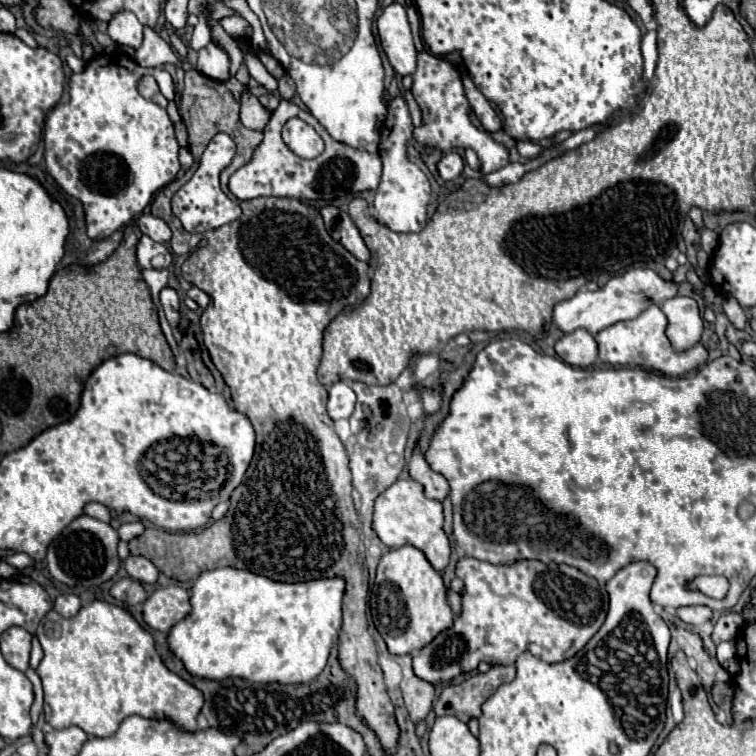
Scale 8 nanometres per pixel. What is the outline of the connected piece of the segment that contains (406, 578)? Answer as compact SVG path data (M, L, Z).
M412 545L390 549L380 559L368 605L372 621L392 655L408 655L426 647L454 621L454 615L446 603L446 587L442 577L428 563L424 553Z

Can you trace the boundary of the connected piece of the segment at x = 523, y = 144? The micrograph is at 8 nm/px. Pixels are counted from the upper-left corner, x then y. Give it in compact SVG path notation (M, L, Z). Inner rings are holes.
M520 141L518 145L516 145L516 149L518 149L518 153L524 157L524 159L532 159L532 157L536 157L542 149L540 149L540 145L538 143L532 143L532 141Z

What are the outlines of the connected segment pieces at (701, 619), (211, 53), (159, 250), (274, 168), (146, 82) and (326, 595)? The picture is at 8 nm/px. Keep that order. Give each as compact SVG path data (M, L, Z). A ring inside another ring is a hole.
M678 607L676 615L684 623L692 623L692 625L700 625L712 619L712 611L708 607Z
M208 43L204 49L198 51L198 71L206 77L212 77L216 81L228 81L228 55L218 47L216 43Z
M142 235L140 243L138 243L138 263L140 263L140 267L142 267L142 269L152 269L152 263L150 263L150 261L152 261L152 257L156 257L156 255L166 255L166 265L164 265L164 267L170 265L172 255L170 255L168 247L162 245L162 243L152 241L152 239L146 237L146 235Z
M282 95L280 96L280 104L271 114L266 129L264 129L264 139L262 139L262 143L258 145L258 149L254 151L254 157L252 157L244 167L240 167L240 169L228 179L228 189L230 189L240 201L250 201L250 199L256 199L256 197L290 197L290 199L302 199L302 201L304 201L304 199L310 199L310 201L322 199L322 201L328 201L328 203L330 203L330 201L334 201L334 199L344 197L344 193L348 193L348 191L350 191L350 193L362 193L362 191L368 191L368 189L376 189L376 187L378 187L378 183L380 183L380 173L382 173L382 163L380 163L380 157L378 157L378 155L368 153L368 151L358 151L358 149L352 149L352 147L348 147L348 145L344 145L344 143L340 143L340 141L334 141L334 139L328 135L328 131L326 131L308 111L300 109L300 107L292 102L292 99L288 101L288 99L282 99ZM292 115L298 115L298 117L304 119L308 125L312 125L312 127L318 131L318 135L324 139L326 149L324 149L324 153L318 155L316 159L310 159L310 161L300 159L300 157L294 155L294 153L286 147L286 143L282 141L283 125Z
M144 77L142 81L140 81L140 95L142 97L146 97L146 99L150 99L150 101L154 101L154 103L158 103L160 107L166 107L166 99L164 99L164 95L160 93L160 89L158 89L158 85L156 85L156 81L152 79L152 77Z
M232 567L224 569L212 569L204 571L192 585L190 589L190 615L182 621L178 621L170 633L168 633L168 647L172 649L174 657L178 657L184 663L184 669L194 675L194 677L206 677L214 681L224 681L228 677L240 677L246 681L254 683L282 683L282 685L296 685L296 683L310 683L312 679L318 677L318 673L324 669L330 649L332 649L332 639L336 637L340 625L342 625L342 595L344 595L344 579L334 577L334 579L318 579L318 581L308 581L308 583L278 583L262 575L254 575L250 571L240 571Z

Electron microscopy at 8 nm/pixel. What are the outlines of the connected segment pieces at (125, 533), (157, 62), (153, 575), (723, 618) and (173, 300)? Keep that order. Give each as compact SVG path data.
M138 521L124 523L124 525L120 525L120 529L118 529L118 535L120 535L120 539L124 539L124 541L130 541L132 537L142 535L142 533L144 533L144 525L138 523Z
M144 27L144 43L136 51L134 59L142 67L162 67L166 63L176 63L172 47L162 41L162 37L152 27Z
M130 555L124 561L124 569L128 571L128 575L132 579L136 579L140 583L156 583L156 579L158 579L158 569L146 557L132 557Z
M726 611L726 613L722 613L718 617L718 621L716 621L710 637L712 637L714 645L718 645L722 641L732 641L732 639L736 639L736 635L740 633L742 627L744 627L742 615L736 613L736 611Z
M172 287L162 289L160 303L164 307L164 313L166 313L166 319L168 319L170 327L176 329L178 323L180 323L180 313L178 313L180 311L180 297L178 297L178 293Z

